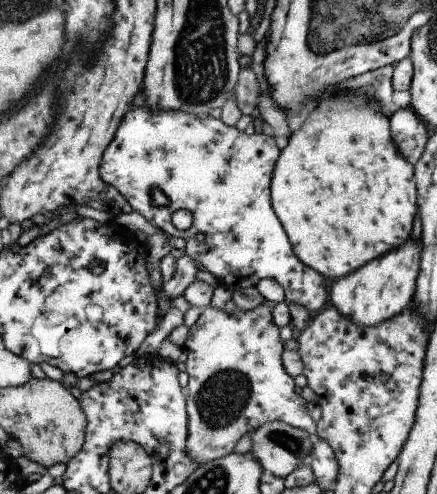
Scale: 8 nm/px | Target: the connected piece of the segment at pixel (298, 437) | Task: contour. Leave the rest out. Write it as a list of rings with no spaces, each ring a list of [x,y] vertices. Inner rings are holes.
[[[283,421],[269,422],[251,433],[251,437],[251,451],[255,454],[255,458],[261,462],[265,471],[272,472],[281,478],[287,478],[301,464],[308,462],[311,456],[311,446],[317,442],[317,438],[311,438],[311,434],[305,432],[303,428],[297,428]]]

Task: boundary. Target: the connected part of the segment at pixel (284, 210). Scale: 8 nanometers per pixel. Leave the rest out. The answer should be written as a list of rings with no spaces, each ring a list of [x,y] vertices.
[[[347,90],[343,92],[337,92],[337,96],[335,92],[329,93],[329,98],[321,100],[300,128],[292,132],[272,180],[274,209],[295,244],[295,254],[331,281],[342,279],[359,266],[363,267],[365,262],[405,244],[418,210],[413,165],[397,152],[389,134],[389,118],[383,116],[377,110],[377,102],[363,92],[349,96]]]

